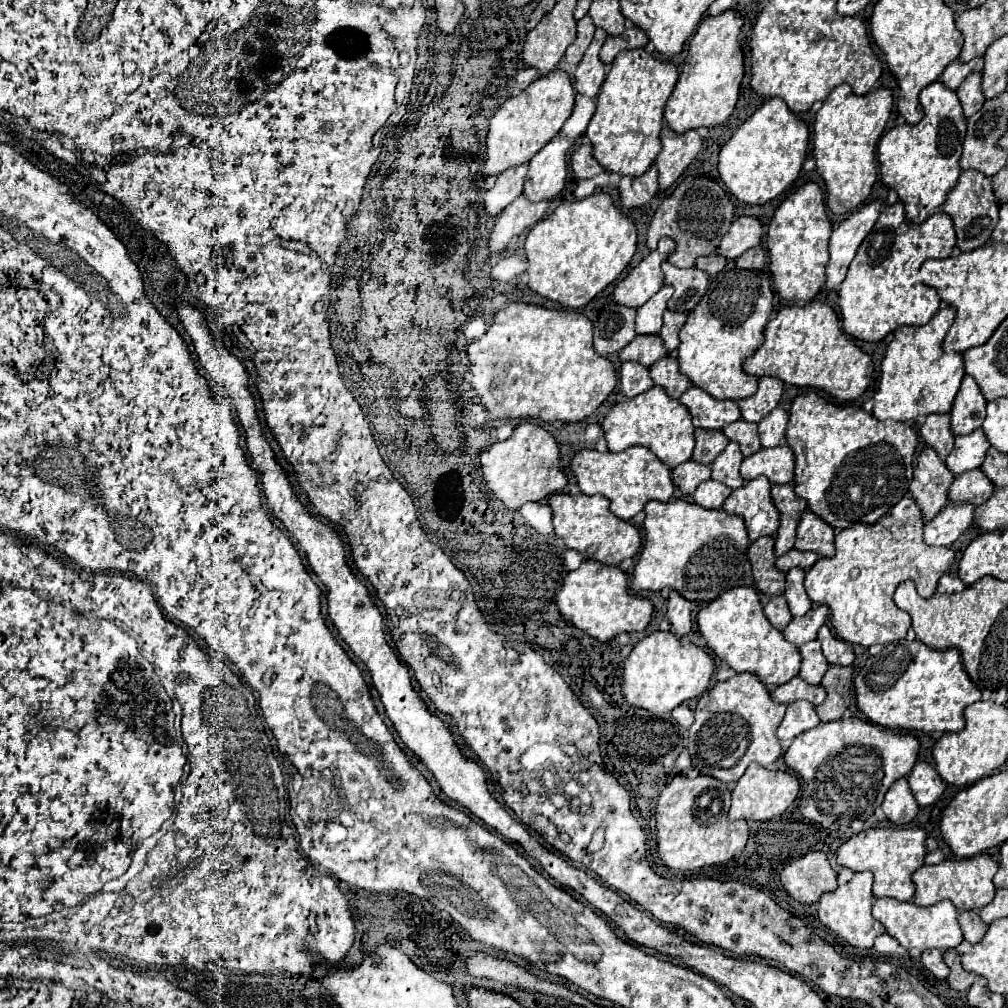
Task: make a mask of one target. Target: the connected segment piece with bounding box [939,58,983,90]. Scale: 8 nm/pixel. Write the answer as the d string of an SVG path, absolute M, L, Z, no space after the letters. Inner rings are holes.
M973 58L973 62L967 62L967 64L955 60L955 62L951 62L951 64L945 68L945 72L939 76L939 80L941 80L949 90L957 90L959 84L961 84L971 72L981 72L981 68L983 68L983 58Z

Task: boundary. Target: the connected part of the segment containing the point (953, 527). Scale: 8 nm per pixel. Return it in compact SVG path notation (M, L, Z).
M949 504L923 528L923 540L931 546L951 546L973 522L971 504Z

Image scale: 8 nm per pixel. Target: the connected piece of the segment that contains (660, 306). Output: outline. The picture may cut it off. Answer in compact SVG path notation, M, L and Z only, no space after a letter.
M663 286L645 306L637 310L637 318L635 318L637 334L647 336L647 334L657 334L661 330L661 316L667 308L667 300L671 298L671 294L673 294L673 288Z

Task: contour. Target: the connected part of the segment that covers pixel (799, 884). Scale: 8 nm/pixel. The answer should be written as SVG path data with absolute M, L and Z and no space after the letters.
M809 852L785 866L781 884L793 900L815 904L821 894L837 888L837 876L823 852Z

